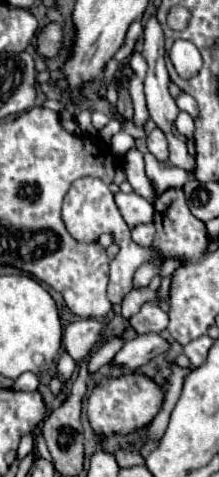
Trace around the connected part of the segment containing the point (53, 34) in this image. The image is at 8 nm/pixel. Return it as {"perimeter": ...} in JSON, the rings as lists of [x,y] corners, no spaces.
{"perimeter":[[[47,23],[39,33],[37,33],[37,51],[47,57],[47,59],[53,59],[59,55],[61,51],[61,45],[63,45],[63,23]]]}

